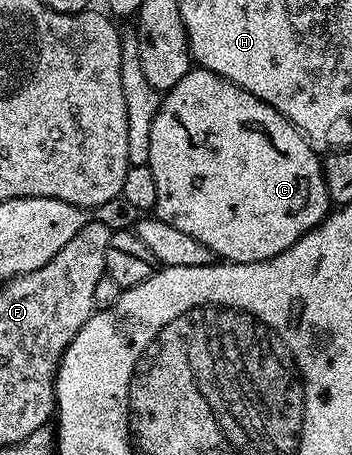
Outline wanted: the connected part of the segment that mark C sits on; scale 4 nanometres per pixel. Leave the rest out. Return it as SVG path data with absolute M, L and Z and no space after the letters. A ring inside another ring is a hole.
M196 67L178 81L169 91L163 92L160 108L150 125L150 157L146 166L150 173L154 173L154 185L158 185L158 201L154 208L155 218L166 221L166 225L174 225L174 229L182 229L182 233L190 233L194 241L202 241L211 249L213 256L230 263L257 263L266 261L270 257L278 257L298 237L302 237L310 229L314 229L330 213L330 200L326 181L324 180L324 168L321 156L316 156L316 151L308 143L304 132L298 130L296 126L288 122L282 113L275 111L266 101L254 97L246 89L242 89L236 83L231 83L226 77L222 77L213 71L207 71L205 67Z

